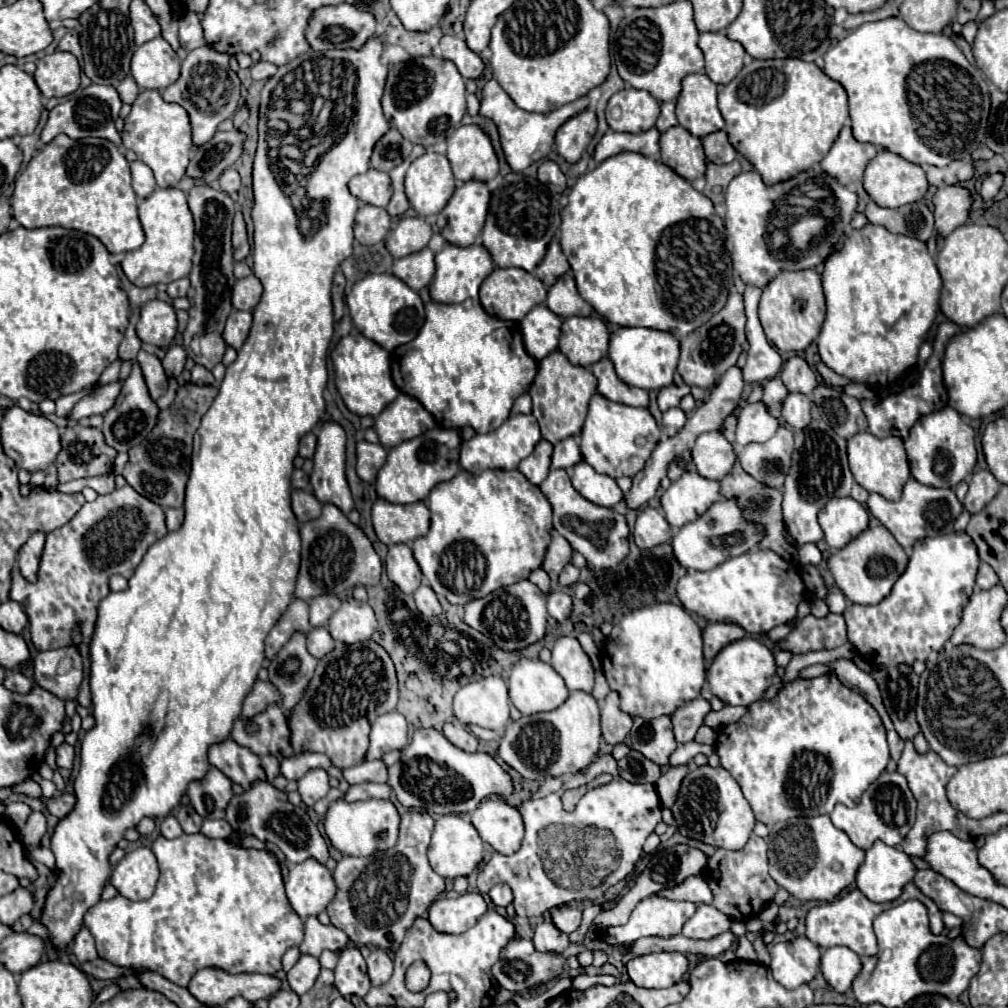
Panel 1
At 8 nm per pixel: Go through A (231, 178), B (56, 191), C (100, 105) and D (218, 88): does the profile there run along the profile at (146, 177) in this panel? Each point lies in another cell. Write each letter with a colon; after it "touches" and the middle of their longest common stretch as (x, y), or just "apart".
A: apart
B: touches (131, 182)
C: apart
D: apart

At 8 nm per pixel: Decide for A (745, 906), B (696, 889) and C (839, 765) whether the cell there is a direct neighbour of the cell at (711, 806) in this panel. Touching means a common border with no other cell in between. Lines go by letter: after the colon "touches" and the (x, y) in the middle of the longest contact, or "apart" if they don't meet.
A: touches (733, 849)
B: apart
C: touches (741, 790)

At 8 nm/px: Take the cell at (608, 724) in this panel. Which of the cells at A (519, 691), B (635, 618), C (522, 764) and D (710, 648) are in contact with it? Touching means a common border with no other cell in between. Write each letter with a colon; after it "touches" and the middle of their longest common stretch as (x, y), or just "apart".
A: apart
B: touches (619, 703)
C: touches (600, 720)
D: apart

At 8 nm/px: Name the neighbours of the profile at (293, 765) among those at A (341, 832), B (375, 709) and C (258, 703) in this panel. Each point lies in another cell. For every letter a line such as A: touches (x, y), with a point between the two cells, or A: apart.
A: apart
B: touches (318, 752)
C: apart

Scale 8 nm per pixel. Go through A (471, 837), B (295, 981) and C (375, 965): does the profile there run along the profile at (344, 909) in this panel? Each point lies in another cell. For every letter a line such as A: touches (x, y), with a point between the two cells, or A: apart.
A: touches (427, 855)
B: apart
C: touches (381, 948)

